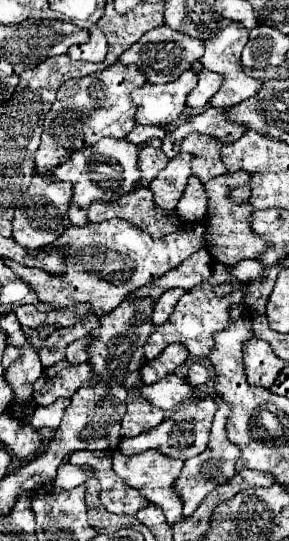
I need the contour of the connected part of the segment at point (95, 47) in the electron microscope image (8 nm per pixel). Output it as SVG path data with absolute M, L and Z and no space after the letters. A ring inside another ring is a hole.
M95 25L93 29L89 29L89 41L83 43L83 45L71 45L67 55L71 59L93 61L93 63L105 61L105 55L107 55L107 37L105 37L105 33Z

